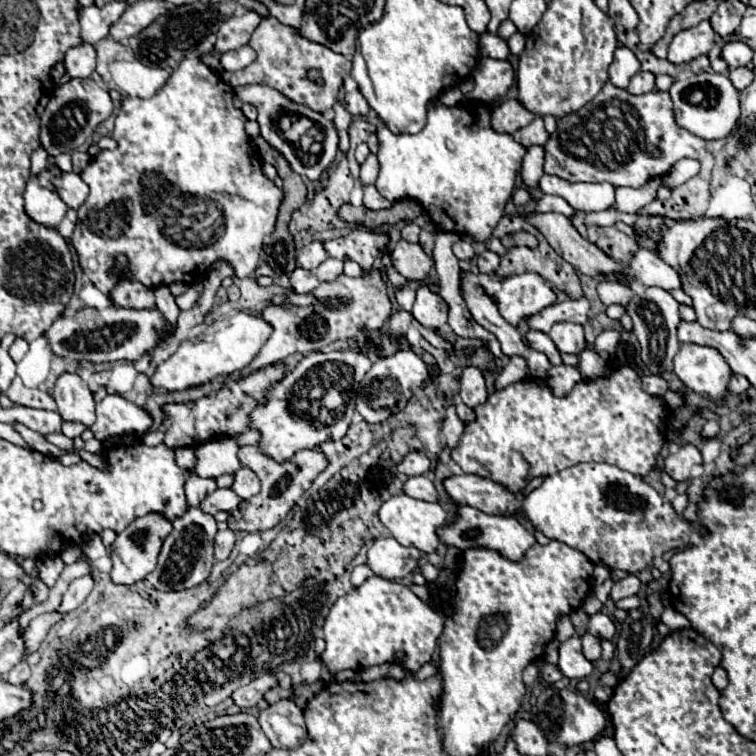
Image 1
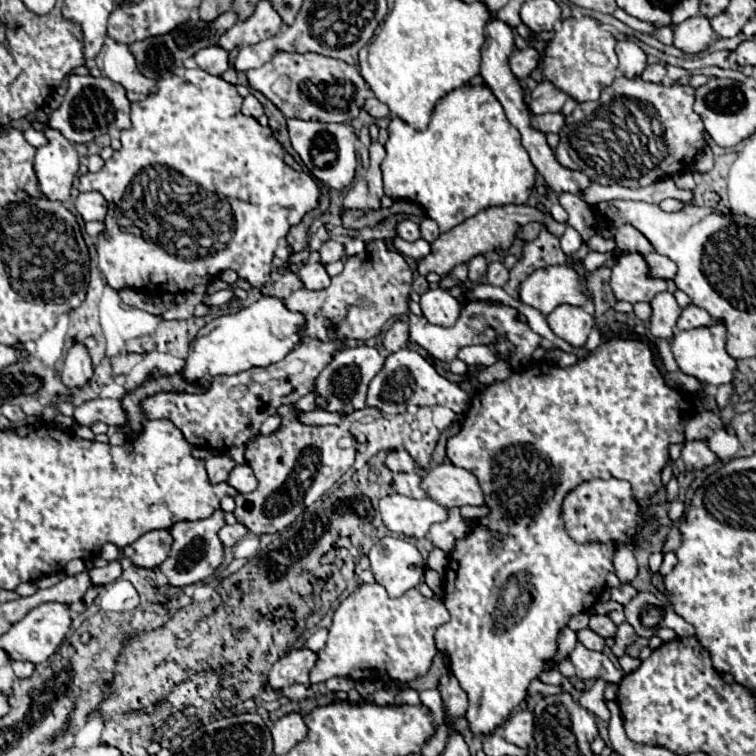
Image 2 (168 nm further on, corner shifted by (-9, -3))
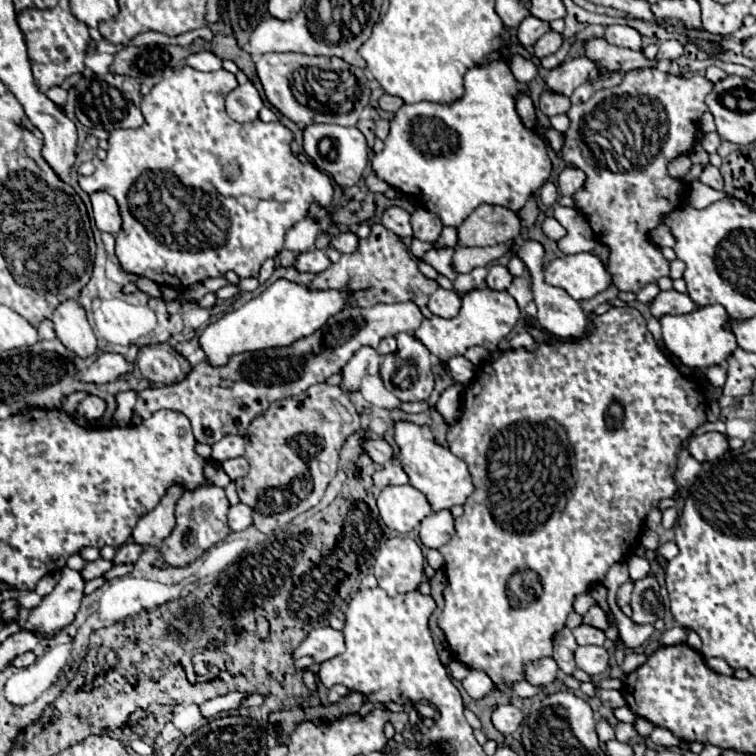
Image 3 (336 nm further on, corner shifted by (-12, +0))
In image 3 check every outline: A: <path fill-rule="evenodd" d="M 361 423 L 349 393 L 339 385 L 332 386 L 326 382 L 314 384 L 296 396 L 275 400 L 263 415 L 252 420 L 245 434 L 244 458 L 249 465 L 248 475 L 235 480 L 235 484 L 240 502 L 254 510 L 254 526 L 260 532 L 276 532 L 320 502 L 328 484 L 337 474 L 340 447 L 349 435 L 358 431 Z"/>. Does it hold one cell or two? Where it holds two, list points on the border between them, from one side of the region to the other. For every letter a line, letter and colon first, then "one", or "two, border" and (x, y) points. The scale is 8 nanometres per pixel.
A: one

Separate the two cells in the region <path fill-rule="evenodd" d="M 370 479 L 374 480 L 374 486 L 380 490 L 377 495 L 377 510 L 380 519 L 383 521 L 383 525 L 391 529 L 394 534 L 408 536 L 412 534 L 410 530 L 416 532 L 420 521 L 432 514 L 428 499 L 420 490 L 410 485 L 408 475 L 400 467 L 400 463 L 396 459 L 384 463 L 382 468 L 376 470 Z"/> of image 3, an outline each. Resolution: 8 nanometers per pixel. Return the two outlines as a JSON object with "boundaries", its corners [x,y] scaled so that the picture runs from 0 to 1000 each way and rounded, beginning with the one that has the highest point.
{"boundaries":[[[[524,607],[508,612],[505,619],[497,622],[489,634],[495,635],[495,643],[501,648],[508,647],[509,643],[541,640],[540,628]]],[[[541,640],[516,642],[499,655],[499,675],[507,694],[521,706],[540,709],[553,701],[556,689],[571,680],[563,656]]]]}

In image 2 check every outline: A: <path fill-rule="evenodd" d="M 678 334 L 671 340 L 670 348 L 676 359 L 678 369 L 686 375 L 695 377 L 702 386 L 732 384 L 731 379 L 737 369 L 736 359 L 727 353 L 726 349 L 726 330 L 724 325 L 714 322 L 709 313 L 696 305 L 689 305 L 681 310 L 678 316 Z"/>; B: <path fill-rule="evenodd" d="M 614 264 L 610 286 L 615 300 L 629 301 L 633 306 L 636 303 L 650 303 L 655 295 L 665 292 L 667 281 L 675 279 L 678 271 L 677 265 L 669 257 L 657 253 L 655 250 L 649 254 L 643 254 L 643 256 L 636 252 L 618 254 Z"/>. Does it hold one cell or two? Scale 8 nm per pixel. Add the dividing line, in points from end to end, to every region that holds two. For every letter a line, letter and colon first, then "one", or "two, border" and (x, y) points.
A: two, border (713, 321), (711, 326), (679, 331)
B: two, border (642, 256), (647, 267), (647, 274), (654, 278), (662, 278), (666, 282)

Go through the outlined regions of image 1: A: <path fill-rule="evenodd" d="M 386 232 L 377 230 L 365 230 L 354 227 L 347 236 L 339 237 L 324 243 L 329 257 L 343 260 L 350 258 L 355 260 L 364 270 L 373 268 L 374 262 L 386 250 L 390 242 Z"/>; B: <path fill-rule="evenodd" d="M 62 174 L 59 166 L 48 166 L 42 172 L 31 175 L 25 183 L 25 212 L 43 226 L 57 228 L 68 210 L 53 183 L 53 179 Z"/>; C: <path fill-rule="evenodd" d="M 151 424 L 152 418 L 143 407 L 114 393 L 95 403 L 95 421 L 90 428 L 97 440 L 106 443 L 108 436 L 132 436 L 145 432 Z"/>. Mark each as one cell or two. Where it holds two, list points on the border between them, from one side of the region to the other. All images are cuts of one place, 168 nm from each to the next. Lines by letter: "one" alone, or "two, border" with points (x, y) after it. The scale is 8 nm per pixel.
A: one
B: one
C: one

